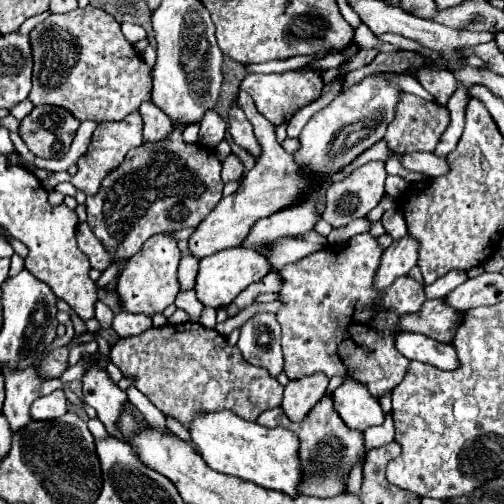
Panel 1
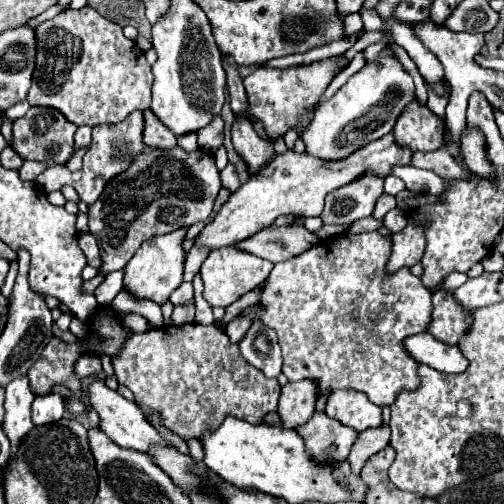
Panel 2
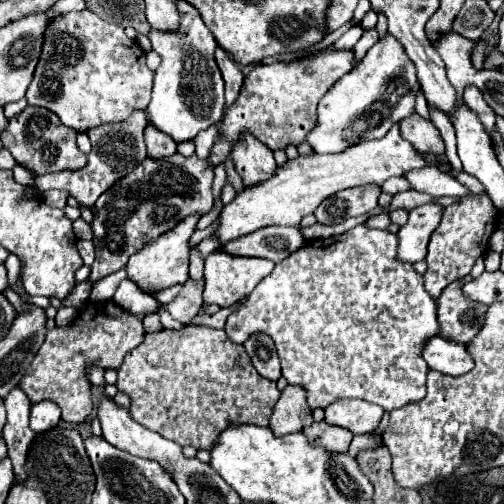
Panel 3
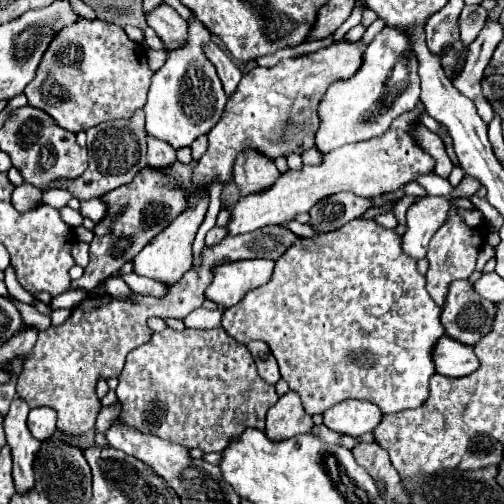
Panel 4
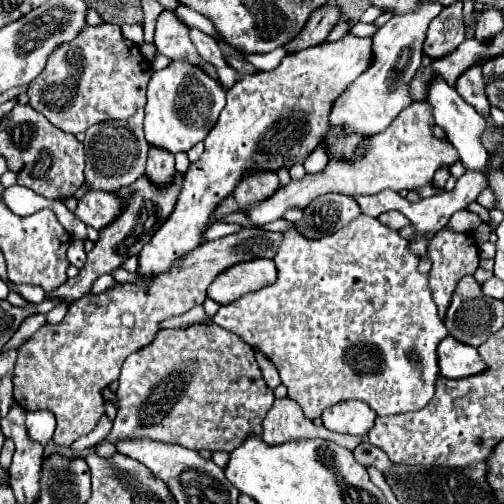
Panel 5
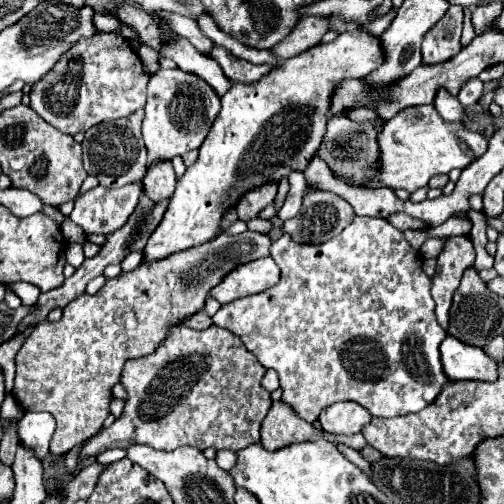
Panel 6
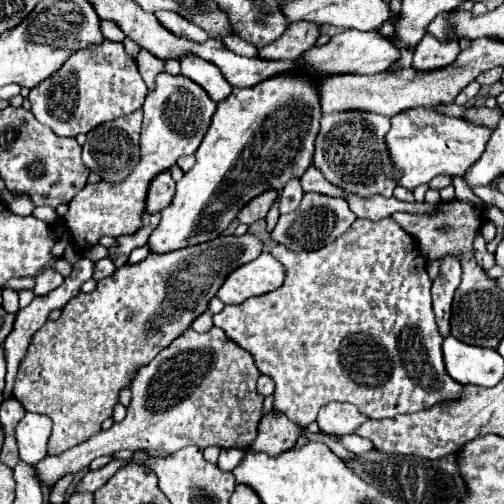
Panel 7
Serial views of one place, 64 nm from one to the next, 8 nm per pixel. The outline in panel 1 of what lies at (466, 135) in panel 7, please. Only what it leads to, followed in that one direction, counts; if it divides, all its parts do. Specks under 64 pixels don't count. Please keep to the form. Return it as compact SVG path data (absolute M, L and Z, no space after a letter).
M238 90L238 96L236 96L236 104L238 108L244 110L246 118L250 120L250 124L254 126L254 134L262 146L262 154L260 158L256 160L256 166L244 176L244 180L240 182L240 188L222 198L220 204L200 222L198 230L192 234L192 238L188 240L188 248L190 248L190 254L198 256L198 258L204 258L204 256L210 256L212 252L218 252L218 250L224 250L224 248L232 248L232 246L240 246L248 236L252 224L256 224L256 220L264 218L264 216L272 216L274 212L280 212L280 208L290 208L290 206L296 206L300 204L300 200L306 200L310 198L312 194L316 194L316 212L322 214L324 212L324 200L326 200L326 188L332 186L334 182L340 182L344 180L346 176L350 176L356 168L372 162L372 160L378 160L378 162L386 162L390 158L390 148L386 144L386 140L380 140L376 142L372 148L368 148L366 152L362 152L356 160L352 160L348 166L344 166L342 170L334 172L332 176L318 176L318 174L312 174L310 170L306 170L304 166L300 166L296 160L294 160L294 154L288 154L278 142L276 142L276 134L274 134L274 128L272 124L268 124L260 112L256 112L254 104L252 104L252 98L248 96L248 92L244 90Z

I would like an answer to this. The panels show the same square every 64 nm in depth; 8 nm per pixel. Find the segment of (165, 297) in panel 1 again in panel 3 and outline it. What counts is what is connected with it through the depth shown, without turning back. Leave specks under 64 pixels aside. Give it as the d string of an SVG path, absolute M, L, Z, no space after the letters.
M190 214L186 216L180 224L152 240L152 244L146 244L132 260L126 264L128 278L142 290L152 290L152 288L166 288L174 284L182 284L188 278L188 258L190 258L190 246L188 240L196 230L196 224L200 220L200 214Z

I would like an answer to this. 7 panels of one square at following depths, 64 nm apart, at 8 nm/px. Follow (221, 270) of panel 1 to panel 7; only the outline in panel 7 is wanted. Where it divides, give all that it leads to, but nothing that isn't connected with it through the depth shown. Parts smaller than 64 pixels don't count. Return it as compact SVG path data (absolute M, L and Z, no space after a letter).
M260 254L256 260L236 268L226 278L218 298L224 304L242 304L252 296L262 296L280 288L284 278L284 266L272 254Z

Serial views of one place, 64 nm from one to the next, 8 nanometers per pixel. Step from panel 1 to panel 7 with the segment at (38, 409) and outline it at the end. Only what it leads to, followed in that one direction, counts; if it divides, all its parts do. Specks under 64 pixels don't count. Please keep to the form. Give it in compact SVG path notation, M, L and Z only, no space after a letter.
M26 412L24 418L16 424L14 438L22 462L38 464L46 456L46 442L52 432L50 422L52 420L48 420L48 416Z

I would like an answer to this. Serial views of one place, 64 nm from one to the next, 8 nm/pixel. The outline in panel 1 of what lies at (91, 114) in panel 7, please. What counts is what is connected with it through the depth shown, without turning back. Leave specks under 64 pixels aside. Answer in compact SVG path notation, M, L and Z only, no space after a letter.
M86 6L66 14L50 14L30 32L30 42L34 52L34 76L28 100L34 106L60 106L80 122L94 120L100 124L124 120L130 112L136 112L142 102L150 100L152 68L144 62L140 52L136 52L134 46L124 38L120 24L112 20L112 16L100 12L100 8Z

